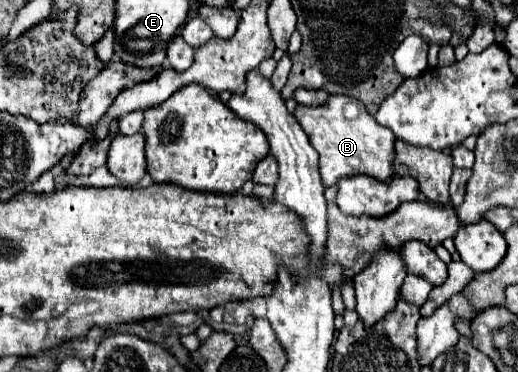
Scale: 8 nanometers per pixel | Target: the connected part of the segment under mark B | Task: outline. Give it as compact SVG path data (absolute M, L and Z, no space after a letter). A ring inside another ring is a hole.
M332 95L332 99L320 107L298 105L294 117L306 131L312 147L320 153L320 175L326 187L336 185L340 177L358 173L376 177L378 181L390 181L396 175L396 137L390 133L390 129L378 125L374 117L364 109L364 105L360 105L360 101L344 95Z

